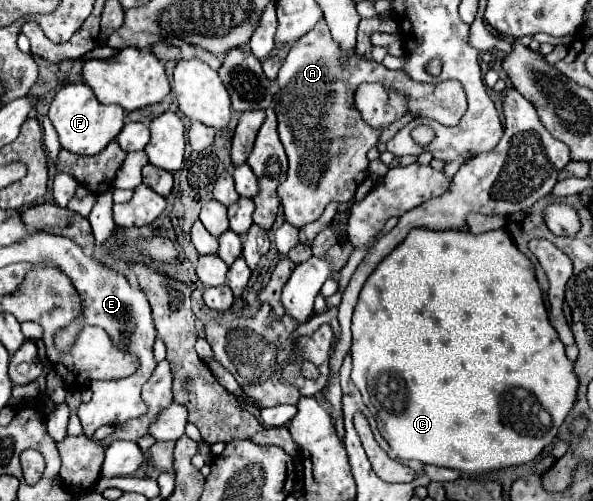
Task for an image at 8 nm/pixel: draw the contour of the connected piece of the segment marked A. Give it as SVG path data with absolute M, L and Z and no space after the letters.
M320 21L310 33L298 39L278 73L280 91L274 95L278 99L278 135L290 161L288 177L278 185L278 197L284 209L284 221L298 229L316 221L330 201L350 201L358 185L368 177L366 153L376 145L380 133L368 129L354 109L354 91L360 81L378 81L388 89L404 93L410 97L410 113L436 119L442 125L458 125L466 113L466 93L460 81L416 83L404 71L390 71L382 63L356 59L354 53L350 53L348 69L342 69L338 63L340 49L336 47L328 27Z

